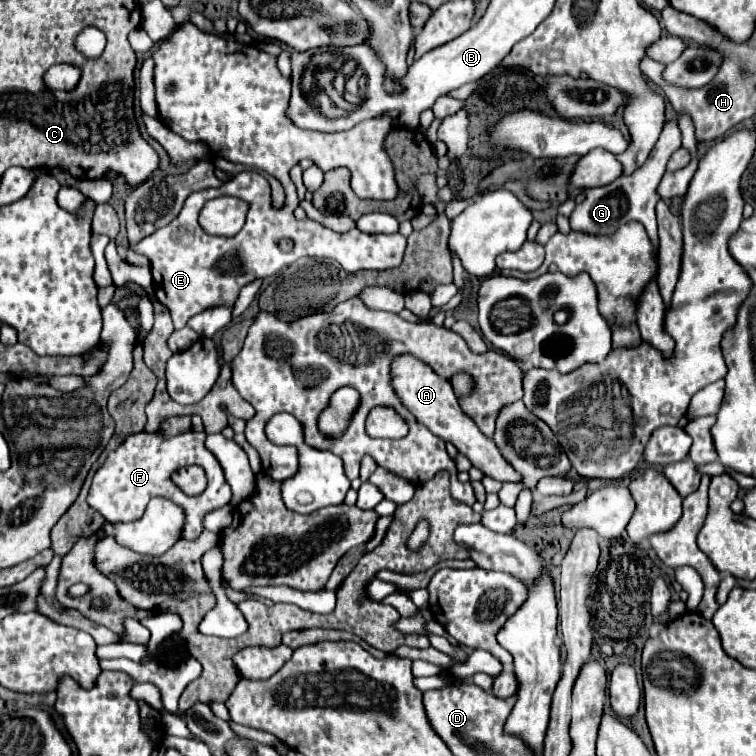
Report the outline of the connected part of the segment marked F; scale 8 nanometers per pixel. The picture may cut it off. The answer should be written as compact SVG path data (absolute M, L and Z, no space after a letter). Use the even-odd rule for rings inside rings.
M192 430L172 437L162 439L158 433L141 432L126 437L124 443L120 443L104 461L104 465L94 473L92 487L88 491L88 505L98 511L106 521L136 521L144 515L144 509L152 497L164 497L176 505L180 505L186 513L186 535L182 539L196 539L202 533L202 519L208 511L224 507L232 499L230 485L224 479L224 471L214 459L214 455L204 445L206 433L196 433ZM184 465L202 465L206 469L208 477L208 489L198 497L184 495L172 481L172 471L184 467Z

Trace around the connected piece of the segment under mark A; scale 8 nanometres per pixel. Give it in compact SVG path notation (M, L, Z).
M410 353L394 357L390 365L390 375L392 375L392 387L402 401L402 405L422 423L426 425L434 435L438 435L444 441L452 441L452 445L464 453L472 465L476 465L484 475L490 475L498 481L518 481L520 475L512 471L512 467L506 463L506 459L500 455L496 443L482 435L482 431L476 427L476 423L462 411L452 385L448 379L436 375L432 367L428 367L424 361L416 359Z

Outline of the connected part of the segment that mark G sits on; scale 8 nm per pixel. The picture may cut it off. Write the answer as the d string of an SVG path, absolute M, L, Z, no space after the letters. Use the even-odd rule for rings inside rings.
M676 123L664 125L660 139L656 141L654 149L650 151L646 163L638 167L632 175L622 175L616 181L604 185L604 187L594 187L586 189L586 199L576 205L576 209L570 215L570 227L572 231L582 231L588 235L612 235L618 231L628 221L638 221L644 225L650 241L658 249L658 227L656 227L656 213L654 207L660 199L658 195L658 183L666 171L666 161L670 155L680 147L680 129Z

